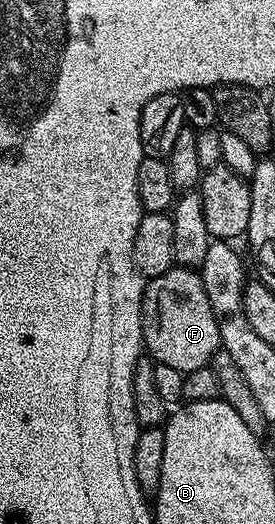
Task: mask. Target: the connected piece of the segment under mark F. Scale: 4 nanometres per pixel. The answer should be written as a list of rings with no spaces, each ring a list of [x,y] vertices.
[[[173,267],[162,275],[151,278],[145,284],[142,323],[144,324],[143,348],[147,356],[151,357],[157,366],[165,365],[166,368],[173,369],[177,375],[211,366],[212,356],[221,352],[220,319],[214,307],[210,307],[210,295],[206,295],[206,287],[195,268]]]

